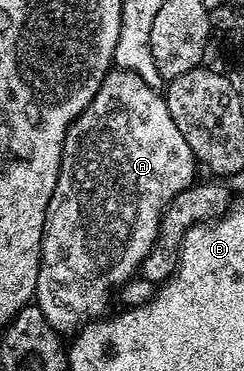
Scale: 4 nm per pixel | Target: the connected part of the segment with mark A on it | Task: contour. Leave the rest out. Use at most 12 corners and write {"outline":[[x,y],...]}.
{"outline":[[116,67],[65,133],[35,304],[106,316],[195,158]]}

